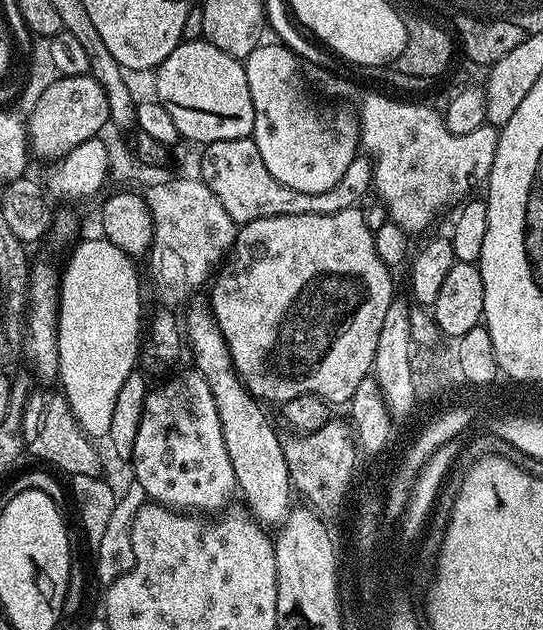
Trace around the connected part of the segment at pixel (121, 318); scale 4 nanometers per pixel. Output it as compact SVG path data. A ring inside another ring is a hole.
M105 239L81 241L73 246L75 249L71 251L66 266L61 266L60 269L57 380L62 381L60 391L65 395L78 426L84 430L87 437L102 439L111 428L116 395L128 375L135 372L140 361L140 334L144 329L142 289L138 286L135 258Z

